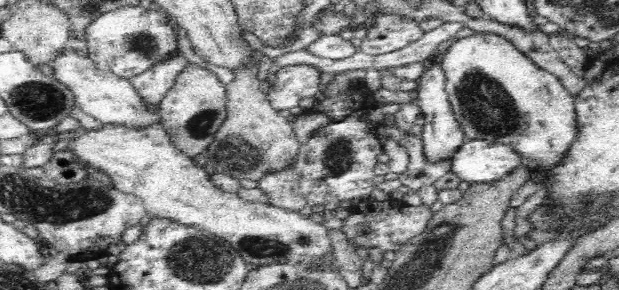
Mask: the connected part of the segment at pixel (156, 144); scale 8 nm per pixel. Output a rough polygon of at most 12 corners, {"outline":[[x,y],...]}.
{"outline":[[163,123],[104,124],[66,150],[152,218],[255,267],[332,250],[299,211],[216,187]]}

